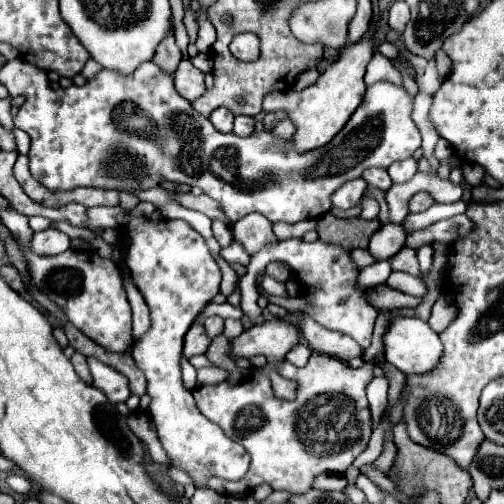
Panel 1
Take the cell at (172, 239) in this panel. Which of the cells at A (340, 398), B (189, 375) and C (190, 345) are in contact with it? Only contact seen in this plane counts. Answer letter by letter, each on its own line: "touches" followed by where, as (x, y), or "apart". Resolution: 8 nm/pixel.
A: touches (229, 438)
B: touches (181, 376)
C: touches (184, 336)

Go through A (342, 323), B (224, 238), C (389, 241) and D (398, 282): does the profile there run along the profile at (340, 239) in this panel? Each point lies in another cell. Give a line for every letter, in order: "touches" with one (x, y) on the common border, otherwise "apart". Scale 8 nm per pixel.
A: touches (334, 244)
B: apart
C: touches (371, 235)
D: apart

